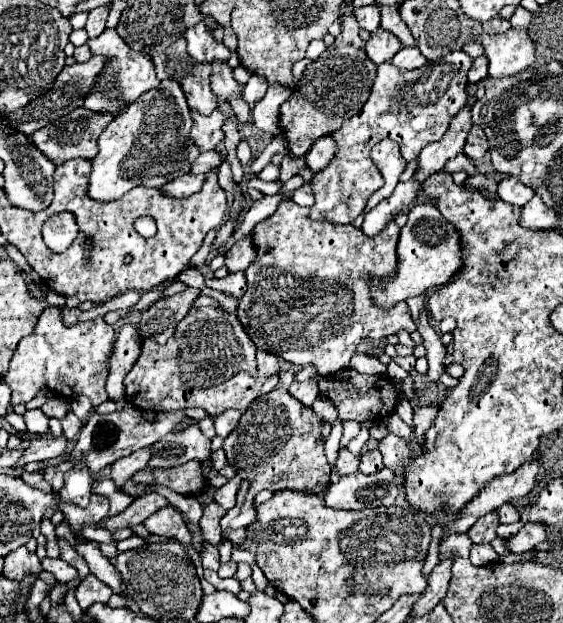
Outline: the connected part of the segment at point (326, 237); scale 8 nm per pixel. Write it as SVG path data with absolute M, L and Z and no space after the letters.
M283 200L275 214L253 228L253 246L257 250L255 262L245 270L247 292L238 300L237 318L259 350L271 352L295 366L317 366L321 376L335 374L349 368L349 360L363 338L383 338L395 334L399 328L415 330L405 302L391 308L379 308L371 300L369 282L373 278L391 278L397 274L397 222L387 224L379 238L367 238L353 224L339 226L327 220L311 220L309 208L301 208L291 200Z

